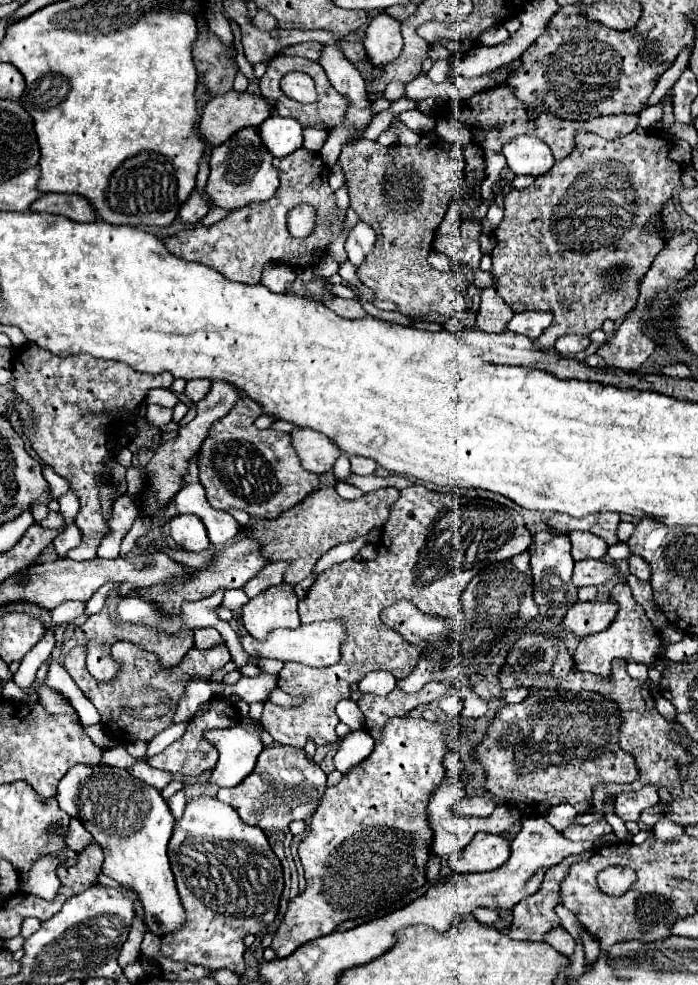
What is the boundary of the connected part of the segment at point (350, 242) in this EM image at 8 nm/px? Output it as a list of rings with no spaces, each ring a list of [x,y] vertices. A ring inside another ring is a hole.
[[[360,220],[360,222],[350,230],[348,240],[346,240],[348,260],[354,264],[356,270],[362,266],[364,258],[374,250],[374,244],[376,244],[376,234],[374,234],[372,226]]]

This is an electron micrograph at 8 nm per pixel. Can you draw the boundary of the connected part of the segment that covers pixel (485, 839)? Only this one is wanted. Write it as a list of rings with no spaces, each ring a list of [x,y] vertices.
[[[478,832],[472,842],[460,850],[460,856],[450,856],[452,870],[464,872],[488,872],[500,868],[510,858],[510,840],[500,834]]]

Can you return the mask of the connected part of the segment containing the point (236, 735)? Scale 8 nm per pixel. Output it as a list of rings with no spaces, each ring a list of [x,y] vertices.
[[[246,718],[246,724],[206,732],[206,740],[210,740],[220,754],[206,786],[214,790],[234,788],[254,770],[256,758],[264,748],[258,736],[258,726],[258,722]]]

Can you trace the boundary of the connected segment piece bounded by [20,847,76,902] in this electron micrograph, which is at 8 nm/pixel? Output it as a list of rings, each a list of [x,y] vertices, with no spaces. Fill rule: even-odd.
[[[69,847],[56,852],[52,856],[44,856],[42,860],[38,860],[34,864],[34,868],[30,868],[30,872],[26,876],[22,876],[20,880],[20,890],[23,893],[36,894],[48,902],[54,902],[54,898],[60,892],[60,878],[56,874],[56,866],[59,865],[59,860],[56,858],[73,858],[76,853]]]

